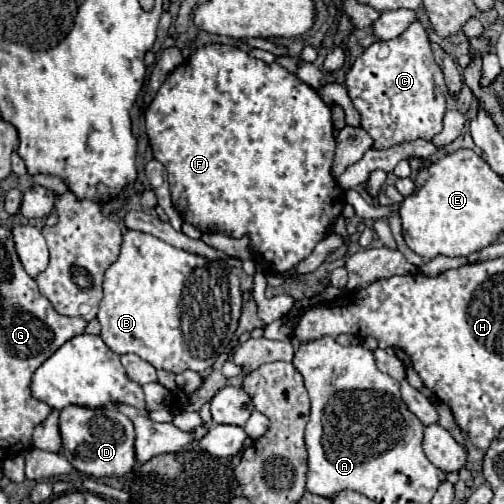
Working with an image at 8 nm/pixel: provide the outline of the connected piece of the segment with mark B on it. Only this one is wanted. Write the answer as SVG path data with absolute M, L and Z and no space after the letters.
M126 231L120 257L104 275L104 297L100 301L96 317L102 325L100 337L114 353L136 353L140 359L148 361L156 369L178 375L186 369L208 371L214 365L238 327L240 309L242 293L238 277L230 279L230 283L228 279L222 279L220 287L218 279L214 281L212 271L202 269L202 259L198 255L176 249L148 233Z

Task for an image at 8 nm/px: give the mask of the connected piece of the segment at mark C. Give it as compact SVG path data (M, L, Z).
M414 21L402 35L390 41L376 41L370 47L366 47L362 55L354 59L354 65L346 73L344 87L362 117L360 127L366 129L368 135L374 139L374 145L372 145L374 149L390 149L398 143L414 141L414 139L432 139L442 131L448 87L444 81L442 69L436 65L432 57L428 33L420 21Z

